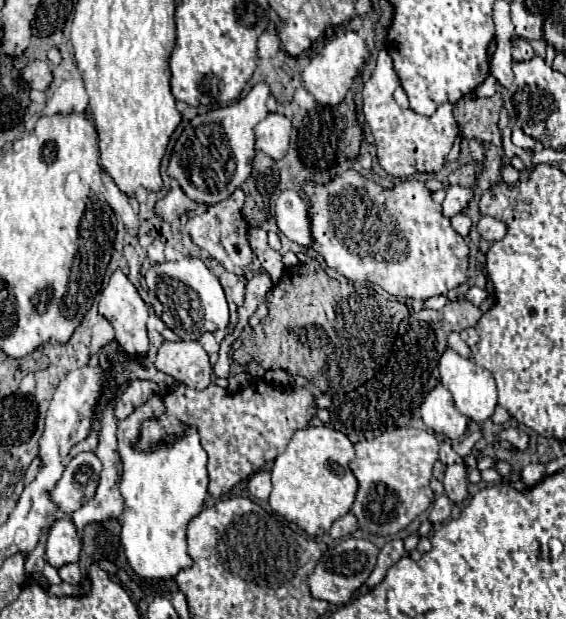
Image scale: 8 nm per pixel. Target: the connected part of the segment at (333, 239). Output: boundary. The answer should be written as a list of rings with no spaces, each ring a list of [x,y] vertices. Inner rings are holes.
[[[347,170],[339,176],[333,176],[329,182],[325,184],[315,184],[315,182],[303,182],[303,192],[309,200],[309,222],[311,222],[311,238],[313,238],[313,250],[317,254],[321,254],[327,262],[329,268],[337,270],[339,274],[343,274],[347,280],[361,280],[361,282],[371,282],[371,284],[377,284],[381,286],[385,292],[405,300],[405,298],[411,298],[411,300],[425,300],[429,296],[439,296],[439,294],[447,294],[451,292],[453,288],[457,288],[459,284],[465,284],[469,280],[469,246],[465,244],[463,236],[459,236],[453,228],[451,228],[451,222],[449,218],[445,218],[441,214],[441,204],[433,202],[431,198],[431,190],[425,186],[425,182],[421,180],[403,180],[399,184],[395,184],[393,188],[383,188],[379,186],[377,182],[369,180],[367,176],[359,174],[357,170]]]

